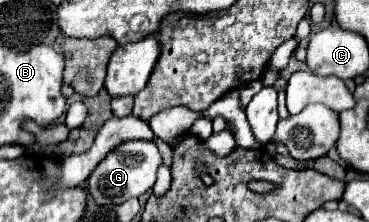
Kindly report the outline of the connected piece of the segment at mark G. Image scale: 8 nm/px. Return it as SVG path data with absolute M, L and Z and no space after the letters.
M132 140L120 144L120 148L110 152L110 156L106 156L106 160L98 164L98 168L92 172L92 176L88 178L88 192L98 204L106 204L106 206L124 204L128 198L138 198L148 190L152 190L160 164L162 164L162 156L154 142Z

